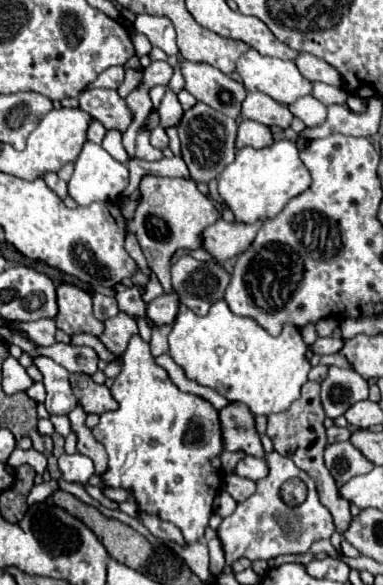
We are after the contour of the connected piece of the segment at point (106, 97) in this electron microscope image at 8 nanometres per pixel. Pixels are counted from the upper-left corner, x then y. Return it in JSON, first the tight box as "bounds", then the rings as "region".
{"bounds":[79,88,133,134],"region":[[[95,88],[79,96],[79,106],[99,120],[107,130],[119,130],[121,134],[129,128],[133,114],[117,90]]]}

